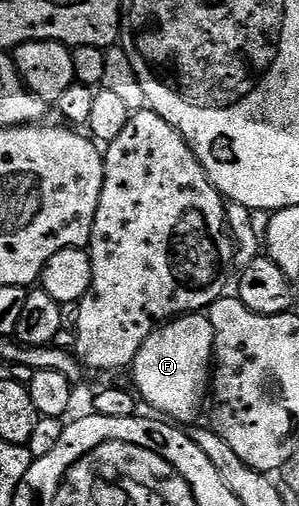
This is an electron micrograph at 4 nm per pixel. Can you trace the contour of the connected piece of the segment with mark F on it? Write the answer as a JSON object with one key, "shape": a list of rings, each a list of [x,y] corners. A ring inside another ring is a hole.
{"shape":[[[184,314],[158,325],[145,338],[133,365],[142,403],[152,404],[157,411],[164,412],[159,414],[175,422],[193,419],[203,404],[203,395],[209,392],[214,355],[215,328],[210,315]]]}

